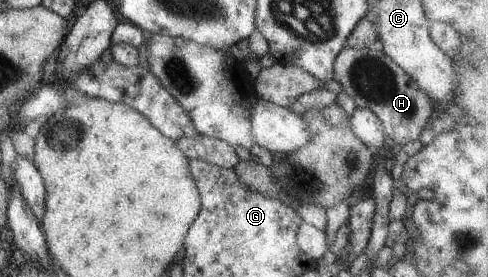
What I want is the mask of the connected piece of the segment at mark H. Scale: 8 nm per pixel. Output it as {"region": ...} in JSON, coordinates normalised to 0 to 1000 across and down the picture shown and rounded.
{"region":[[[707,173],[689,206],[684,289],[701,300],[701,329],[725,357],[734,390],[754,394],[779,430],[789,487],[811,527],[857,505],[891,397],[891,372],[852,292],[783,184]]]}

